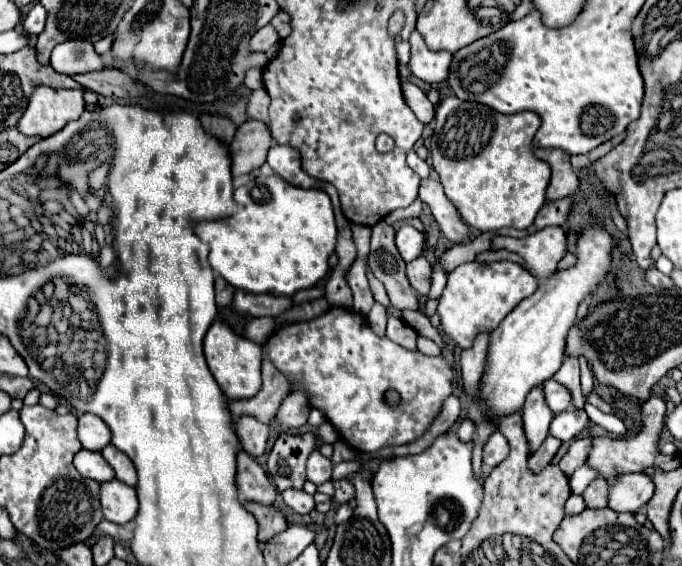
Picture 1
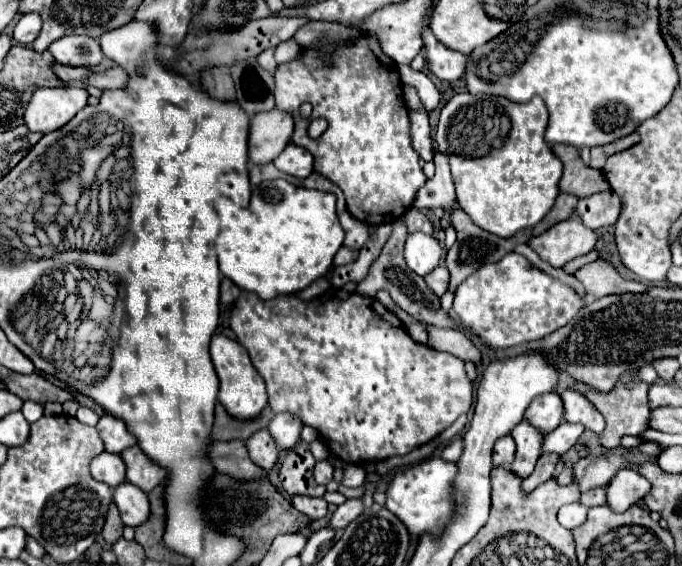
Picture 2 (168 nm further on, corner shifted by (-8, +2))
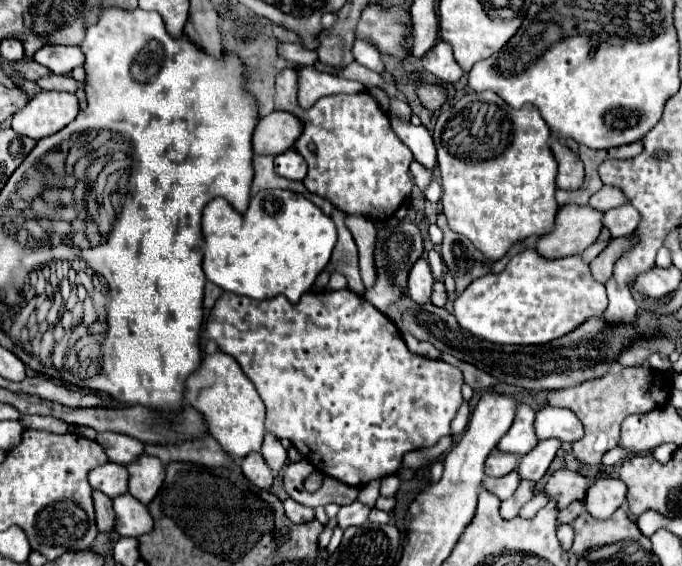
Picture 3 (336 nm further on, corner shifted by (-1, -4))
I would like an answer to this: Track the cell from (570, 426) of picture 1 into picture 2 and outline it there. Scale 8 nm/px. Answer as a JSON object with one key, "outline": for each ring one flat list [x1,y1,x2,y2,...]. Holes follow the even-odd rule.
{"outline":[[561,423,553,433,547,433,543,437,543,453,557,453,557,455,567,453,583,431,585,431,583,425]]}

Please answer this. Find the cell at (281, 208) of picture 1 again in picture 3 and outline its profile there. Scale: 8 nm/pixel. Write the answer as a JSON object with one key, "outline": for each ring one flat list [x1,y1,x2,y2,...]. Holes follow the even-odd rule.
{"outline":[[284,189,256,193,243,215,222,197,210,201,204,209,202,231,206,235,202,263,206,277,224,291,258,301,286,295,290,303,298,303,328,265,336,243,332,219,302,195]]}

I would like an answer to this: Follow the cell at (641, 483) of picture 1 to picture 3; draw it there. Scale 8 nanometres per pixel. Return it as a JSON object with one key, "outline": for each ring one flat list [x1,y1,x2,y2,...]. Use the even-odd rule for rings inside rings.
{"outline":[[596,479,586,493,586,511,594,519,610,519,626,499,626,483,620,479]]}

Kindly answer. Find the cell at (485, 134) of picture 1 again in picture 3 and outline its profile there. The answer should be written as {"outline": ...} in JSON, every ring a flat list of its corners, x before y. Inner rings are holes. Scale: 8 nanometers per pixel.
{"outline":[[490,91,466,93,450,109,440,113,432,135,438,149,438,169,444,189,440,203,444,215,448,217,448,225,452,231,466,235,488,259,498,261,516,241,530,235,544,235,554,227,558,211,554,197,558,163,548,145,550,129,546,127,538,107,526,103,522,109,512,109]]}

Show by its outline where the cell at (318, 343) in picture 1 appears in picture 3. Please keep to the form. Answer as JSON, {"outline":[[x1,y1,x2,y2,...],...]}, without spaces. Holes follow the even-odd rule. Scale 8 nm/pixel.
{"outline":[[340,289,340,291,308,291,306,295,302,295,302,299,294,305,290,303,284,295,278,295,274,299,266,299,266,301,256,301,250,297,242,297,242,295,234,295,224,291,222,297,216,301,212,315,206,321,206,335,210,339,214,339,220,347,220,351,232,355,242,371,246,373,246,377,254,383,256,391,260,393,264,405,266,405,266,431,272,431,274,435,278,435,280,439,290,439,294,443,294,447,324,475,334,477,346,485,366,485,372,479,382,479,386,475,392,475,398,471,400,467,400,459,404,457,404,453,414,451,414,449,422,449,422,447,432,447,434,443,438,443,440,437,450,435,450,421,456,417,460,405,464,403,460,387,464,383,462,371,454,365,448,365,446,361,440,359,428,359,422,355,412,353,400,331,396,329,396,325,378,309,374,309,364,297,358,297,356,293,352,293,350,289]]}

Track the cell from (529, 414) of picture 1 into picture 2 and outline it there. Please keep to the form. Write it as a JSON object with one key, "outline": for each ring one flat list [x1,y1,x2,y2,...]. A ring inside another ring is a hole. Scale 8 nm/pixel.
{"outline":[[521,421,513,429,511,437,517,443,517,453,515,453,515,461,509,465,509,471,515,473,517,477,525,479,525,477,529,477,533,473,535,463,541,457,543,435,537,429,533,429,527,421]]}

